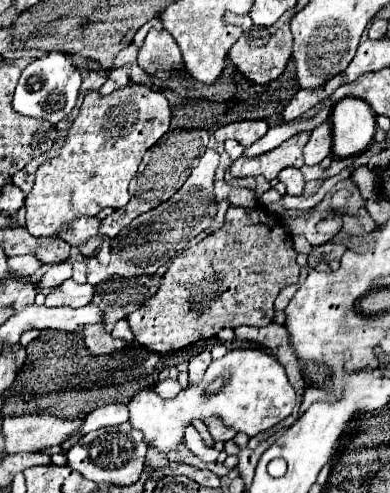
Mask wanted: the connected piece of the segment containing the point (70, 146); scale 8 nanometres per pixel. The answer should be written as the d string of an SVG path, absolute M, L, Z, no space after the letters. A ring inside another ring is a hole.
M128 85L110 95L100 95L98 91L88 91L80 107L78 117L70 129L68 141L62 153L44 163L36 171L36 183L26 197L26 229L34 237L52 237L62 223L72 221L82 215L96 215L104 207L120 209L130 201L128 183L136 175L136 169L144 153L170 129L170 107L168 99L160 91L152 91L146 85Z

